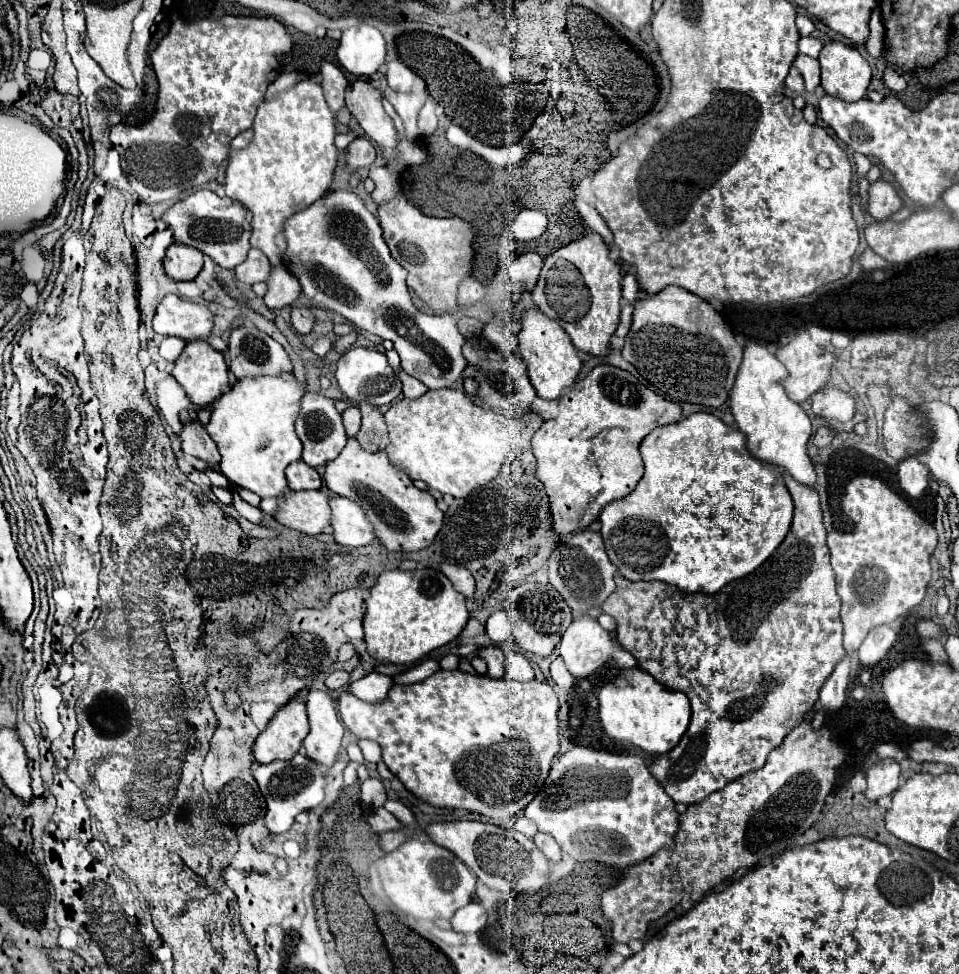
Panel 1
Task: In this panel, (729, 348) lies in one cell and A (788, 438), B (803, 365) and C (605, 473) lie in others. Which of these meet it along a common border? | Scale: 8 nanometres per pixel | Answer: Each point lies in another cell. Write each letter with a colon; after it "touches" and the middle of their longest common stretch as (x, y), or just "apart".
A: touches (736, 373)
B: apart
C: touches (667, 398)

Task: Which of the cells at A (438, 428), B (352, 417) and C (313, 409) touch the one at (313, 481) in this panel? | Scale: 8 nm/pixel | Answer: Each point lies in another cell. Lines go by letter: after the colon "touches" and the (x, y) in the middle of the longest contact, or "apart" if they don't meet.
A: apart
B: apart
C: touches (307, 464)

